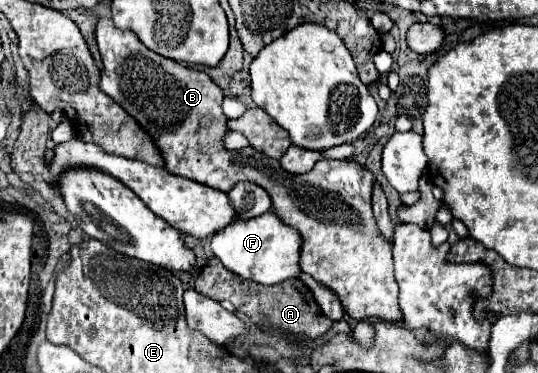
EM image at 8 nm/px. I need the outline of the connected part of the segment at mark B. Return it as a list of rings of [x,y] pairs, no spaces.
[[[101,18],[97,24],[97,44],[103,58],[103,72],[101,72],[101,90],[117,100],[147,132],[153,136],[155,144],[163,152],[165,168],[171,174],[191,178],[199,184],[207,184],[209,188],[229,192],[237,182],[253,182],[271,196],[273,206],[279,206],[279,218],[297,228],[303,238],[301,248],[301,270],[311,274],[317,282],[331,288],[341,304],[343,310],[353,320],[363,318],[381,318],[385,322],[399,324],[403,322],[401,308],[397,302],[397,280],[393,276],[393,258],[391,258],[391,242],[381,240],[381,232],[377,232],[377,224],[371,210],[371,186],[373,174],[357,164],[355,160],[327,160],[321,158],[313,170],[307,174],[287,174],[277,160],[257,152],[255,148],[247,146],[237,152],[229,152],[223,148],[223,136],[227,134],[227,118],[223,116],[221,102],[223,92],[221,88],[199,70],[191,70],[179,62],[163,58],[149,48],[145,48],[133,32],[123,32],[113,26],[109,18]]]

